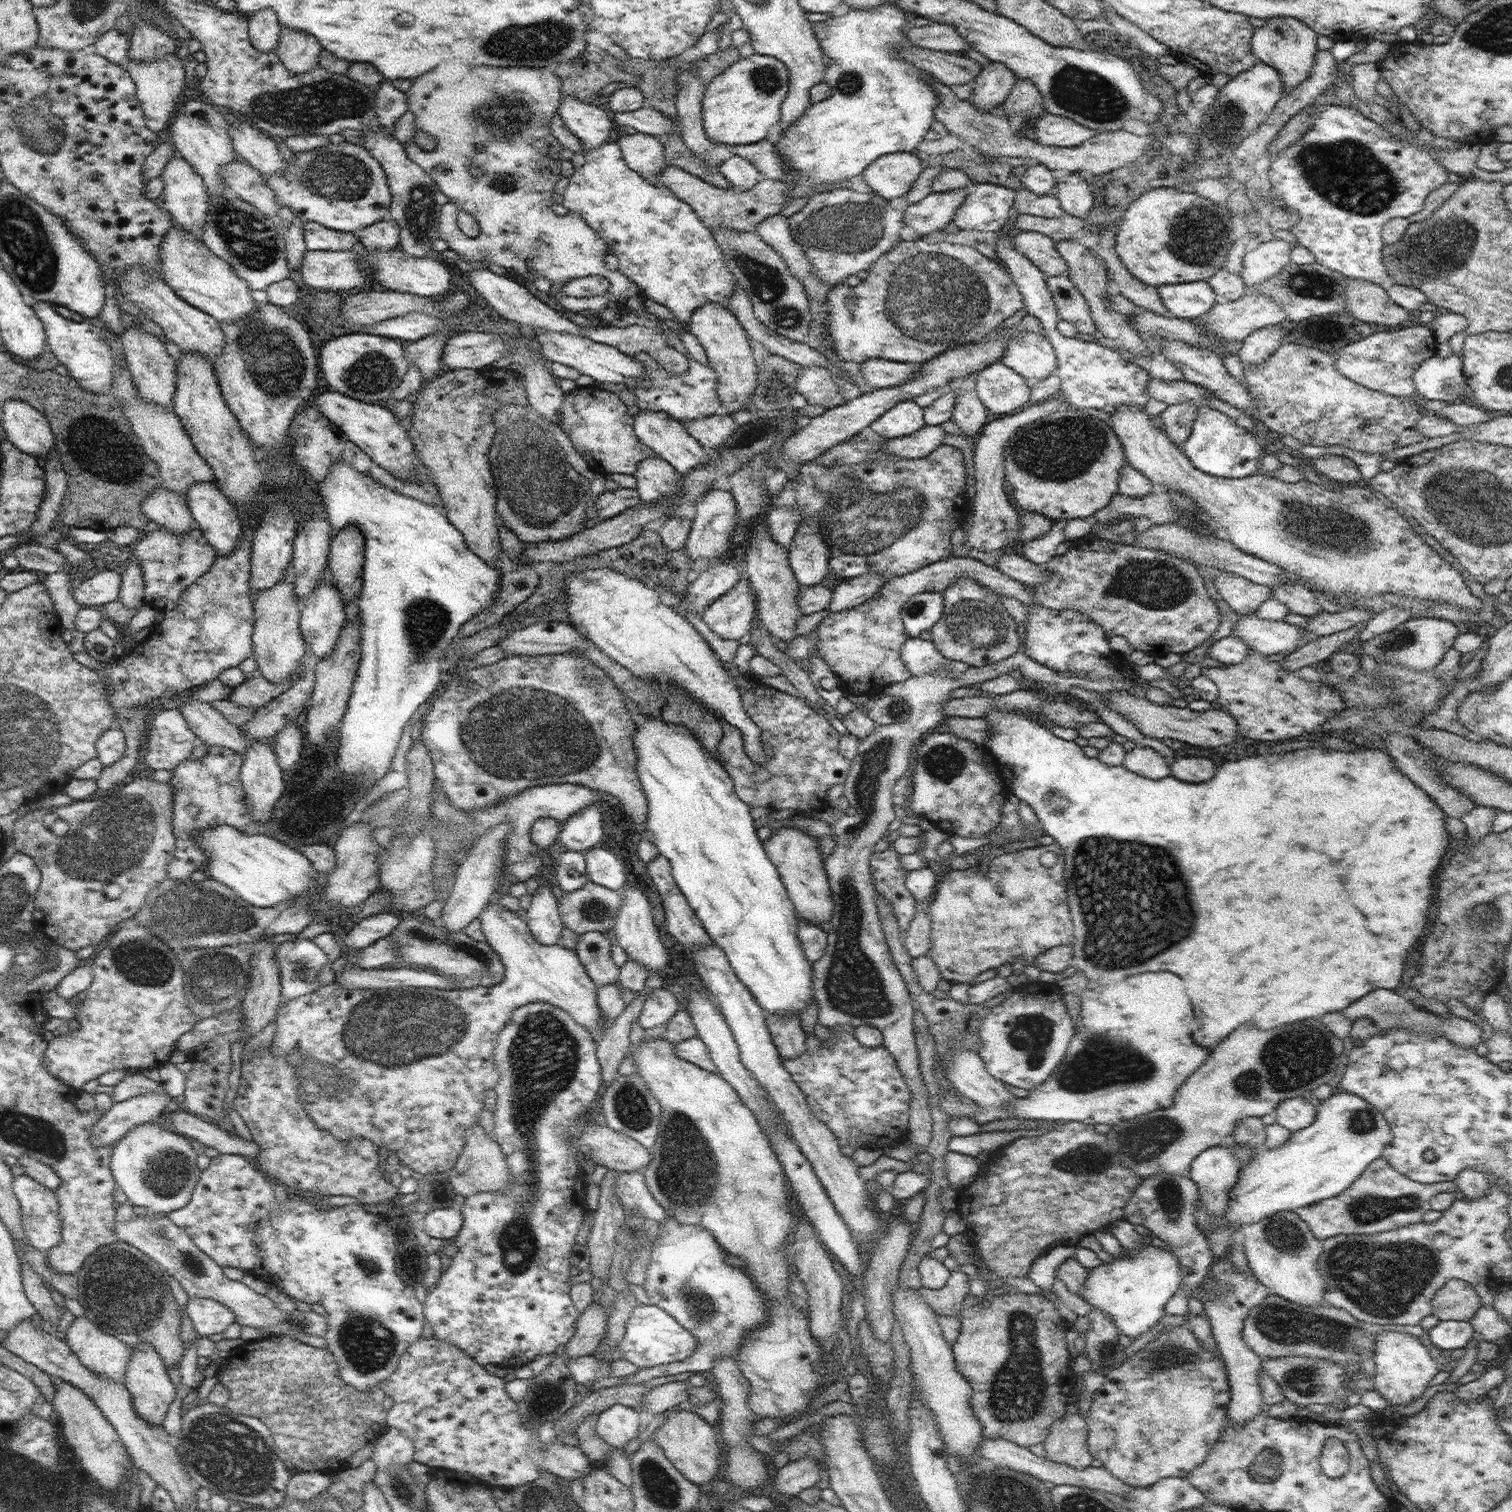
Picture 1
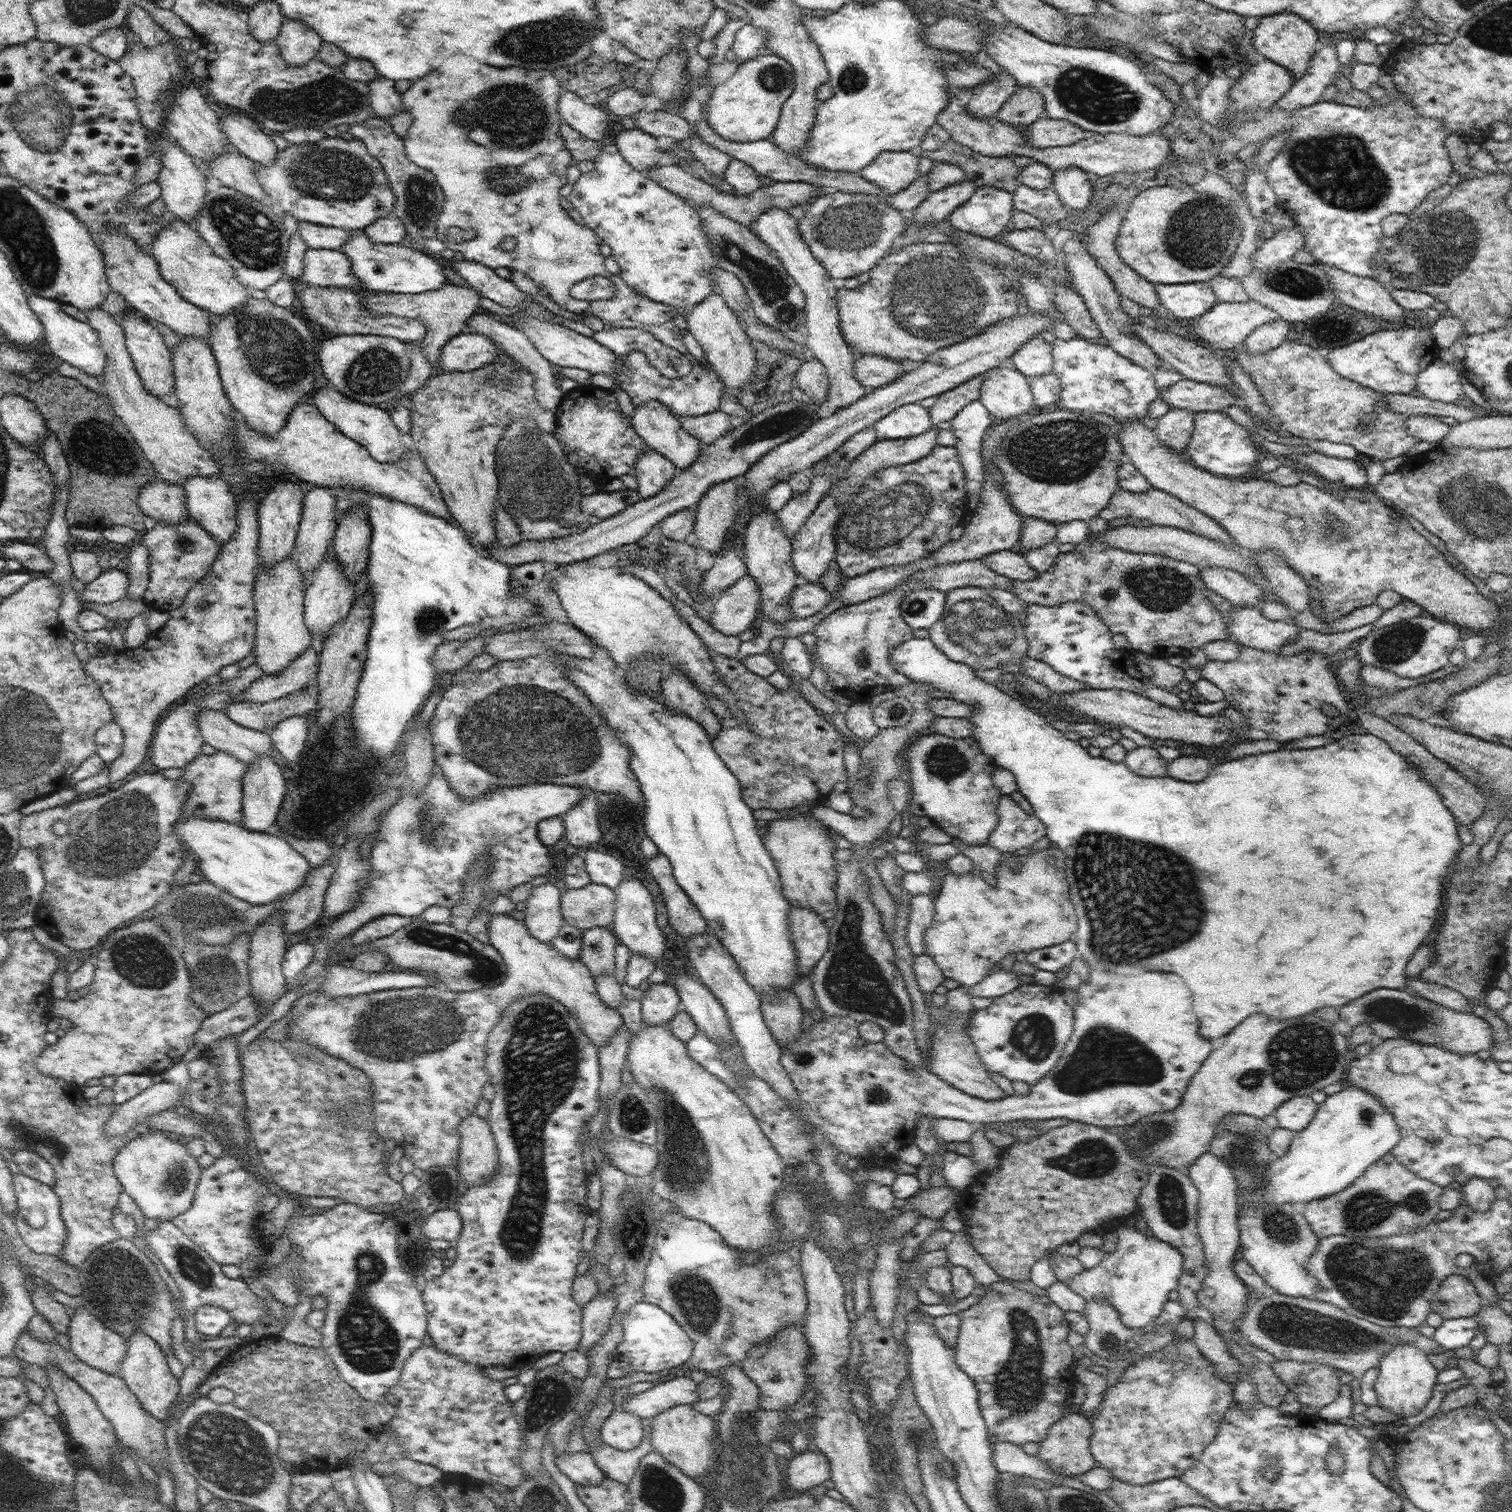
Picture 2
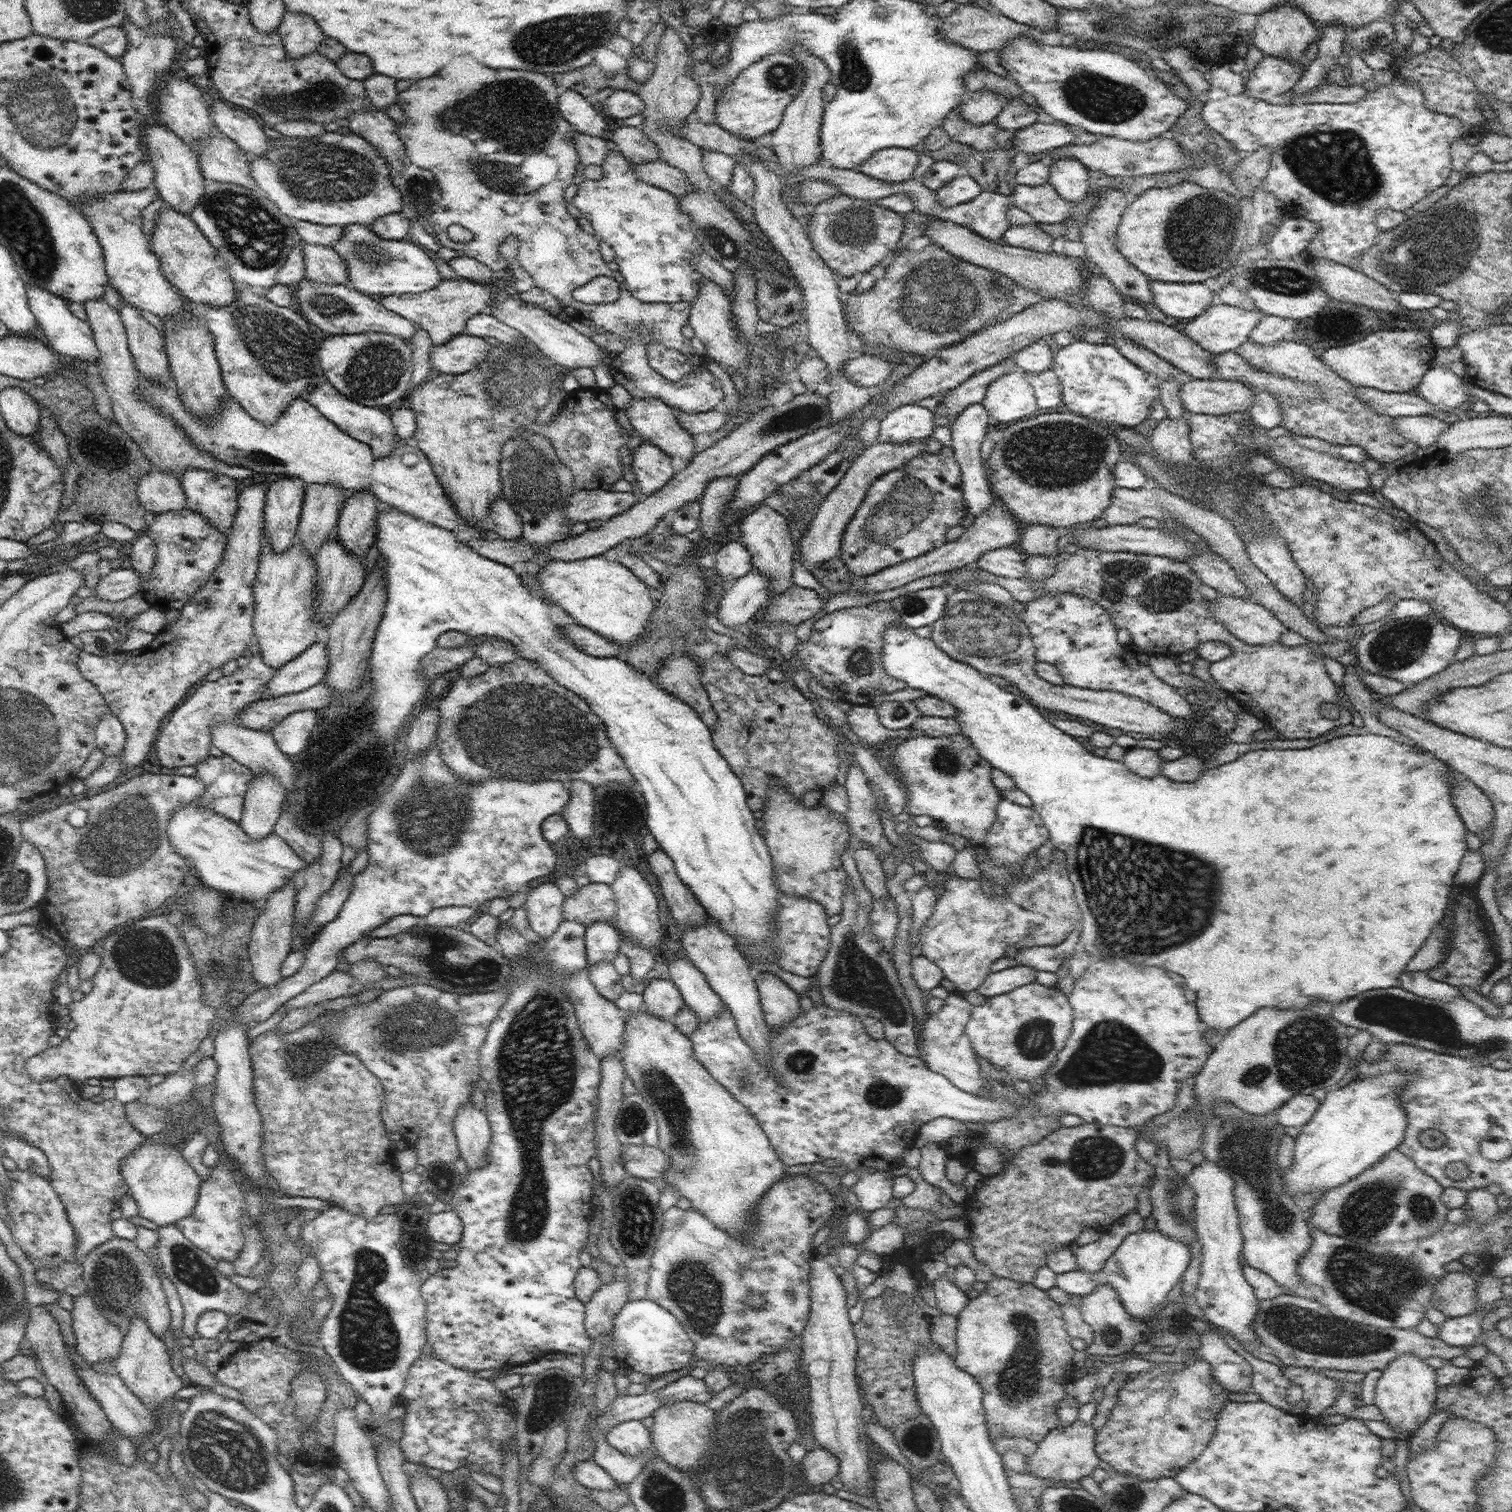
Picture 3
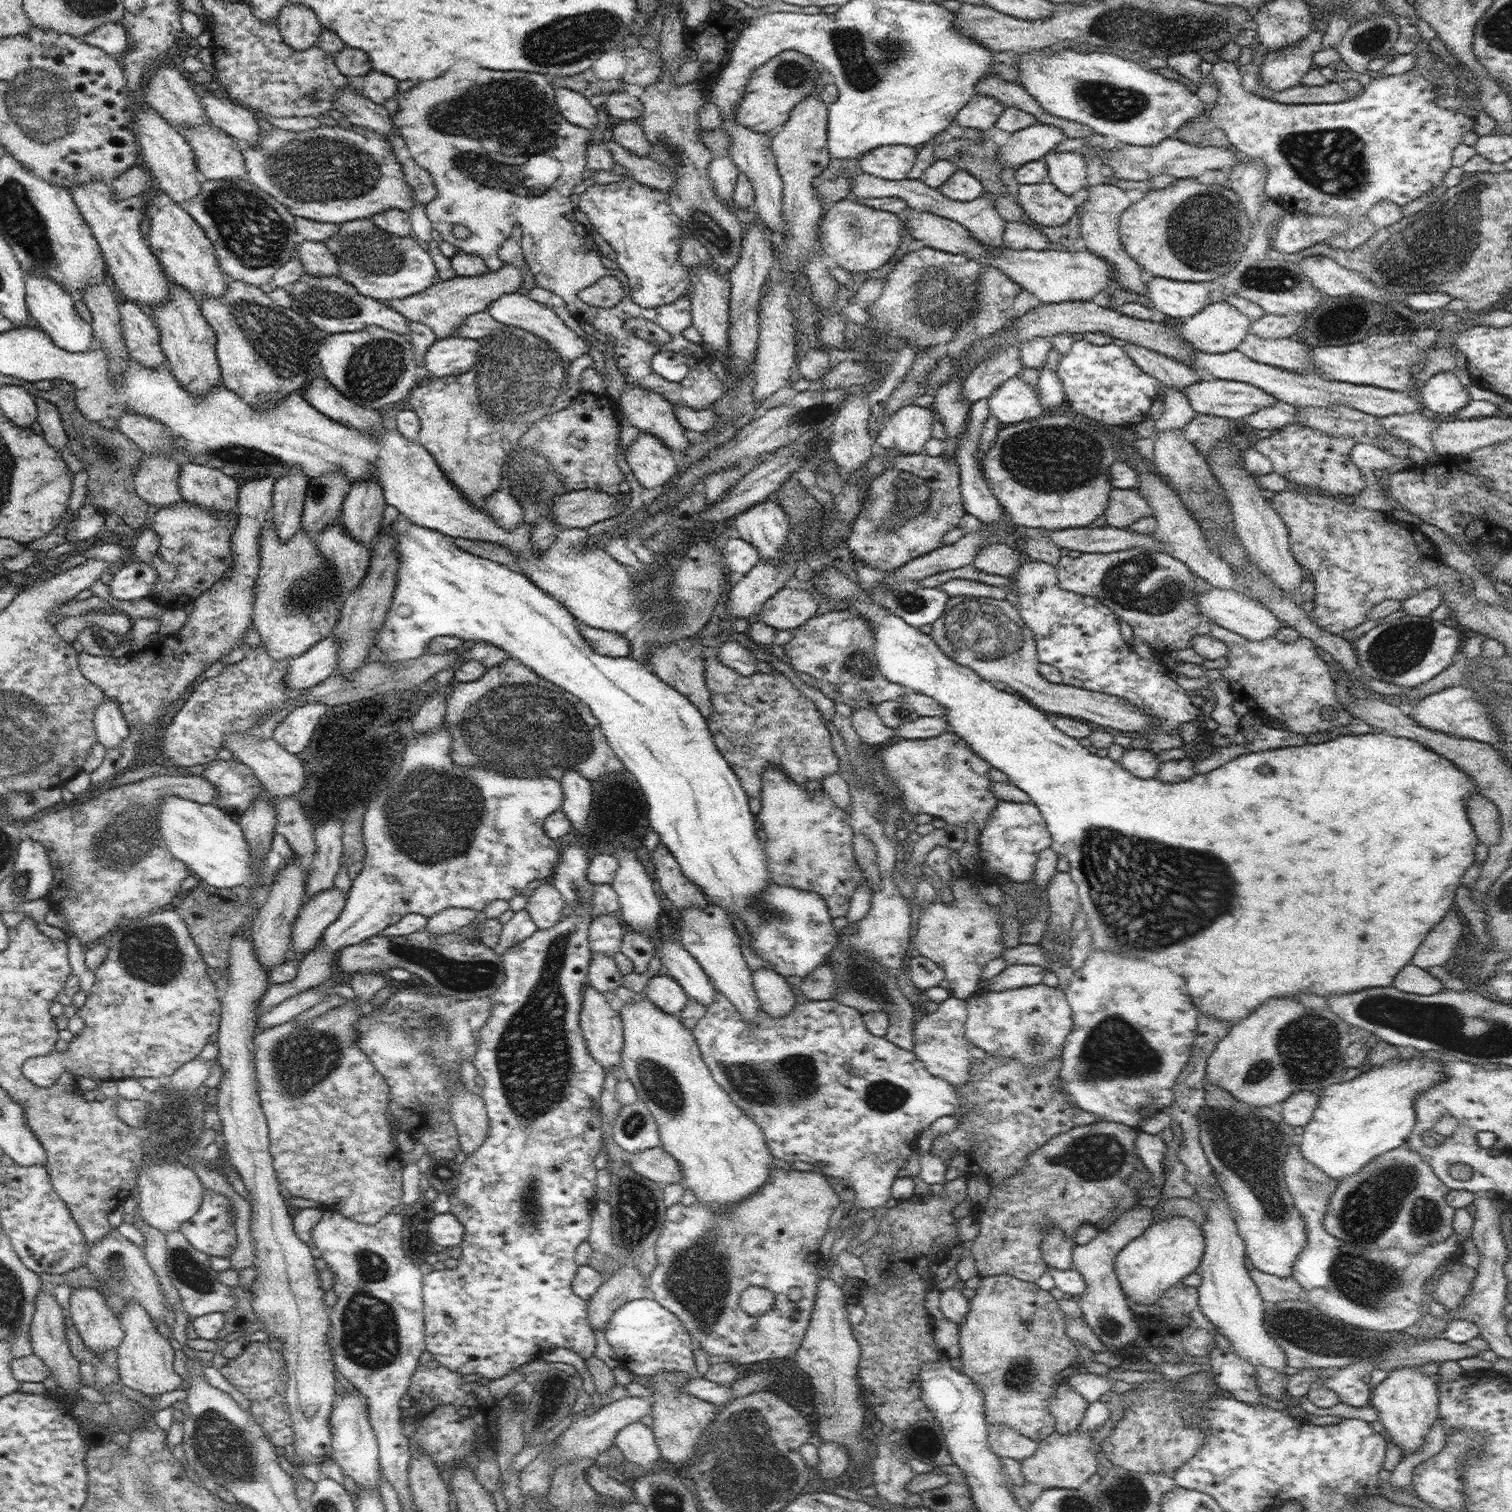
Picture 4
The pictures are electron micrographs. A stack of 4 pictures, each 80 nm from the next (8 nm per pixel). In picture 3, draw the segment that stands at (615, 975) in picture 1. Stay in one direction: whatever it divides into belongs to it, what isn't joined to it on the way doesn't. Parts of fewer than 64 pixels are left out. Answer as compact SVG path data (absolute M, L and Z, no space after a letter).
M613 920L589 924L585 930L588 968L601 962L612 962L619 953L622 936Z

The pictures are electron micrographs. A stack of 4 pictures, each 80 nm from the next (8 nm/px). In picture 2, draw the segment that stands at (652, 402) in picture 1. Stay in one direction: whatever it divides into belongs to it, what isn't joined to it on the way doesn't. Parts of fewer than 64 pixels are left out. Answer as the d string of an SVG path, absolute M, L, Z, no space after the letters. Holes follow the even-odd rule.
M454 56L454 58L448 58L440 68L432 70L430 74L418 78L408 90L405 90L402 95L403 109L412 115L413 121L408 129L408 134L404 136L403 142L405 144L405 154L409 160L428 170L438 182L438 185L443 190L445 194L445 202L441 211L440 216L438 216L437 221L437 238L440 239L444 244L445 248L450 248L454 252L462 252L466 260L472 262L479 262L480 264L489 266L490 269L504 268L509 269L514 272L524 272L529 278L540 288L545 286L549 298L554 300L556 304L559 304L562 308L574 312L574 314L580 314L580 316L585 317L587 314L594 314L598 316L598 320L602 320L604 324L604 329L606 328L641 328L651 332L658 340L661 340L666 346L675 348L679 350L682 354L690 356L688 349L682 341L684 331L680 330L674 323L674 318L678 316L685 317L687 312L686 309L681 309L680 307L665 305L661 302L654 302L650 298L646 298L643 294L636 293L628 283L619 276L619 274L611 274L606 269L604 265L605 257L602 255L600 250L600 245L603 243L601 238L586 225L576 224L572 218L564 211L564 208L560 206L561 195L558 193L560 188L568 183L568 178L566 178L566 170L570 166L570 161L572 156L569 150L564 144L564 139L560 136L561 124L563 123L563 118L560 116L558 103L559 96L563 93L564 88L562 88L561 83L556 78L553 71L550 70L526 70L526 68L518 68L518 66L510 66L510 68L494 68L494 66L488 66L488 64L482 64L482 62L476 62L474 58L470 56ZM474 230L476 232L476 237L462 241L456 235L461 231ZM506 237L512 237L517 243L515 250L513 252L506 252L501 248L501 244ZM602 276L608 278L616 286L616 294L604 302L578 302L578 299L572 298L570 294L570 289L574 284L581 282L582 280L594 277ZM639 350L627 355L619 355L617 360L623 364L623 367L613 376L615 387L626 391L636 407L646 405L648 401L658 401L670 409L676 418L702 416L720 410L720 401L723 400L723 382L716 373L710 371L707 365L701 366L700 362L693 357L691 357L693 363L691 371L686 376L676 379L666 378Z

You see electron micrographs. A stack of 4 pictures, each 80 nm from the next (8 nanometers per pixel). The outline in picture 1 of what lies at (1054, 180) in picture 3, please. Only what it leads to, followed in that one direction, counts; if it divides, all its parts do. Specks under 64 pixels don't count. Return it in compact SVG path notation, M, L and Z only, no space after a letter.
M1078 173L1058 178L1054 194L1066 214L1086 220L1094 204L1091 186Z

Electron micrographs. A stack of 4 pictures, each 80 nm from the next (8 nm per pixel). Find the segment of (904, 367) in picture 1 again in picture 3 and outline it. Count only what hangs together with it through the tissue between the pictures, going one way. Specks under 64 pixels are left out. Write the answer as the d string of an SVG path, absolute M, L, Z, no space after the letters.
M870 353L847 360L843 374L858 386L873 389L890 376L892 369L892 364L876 359Z

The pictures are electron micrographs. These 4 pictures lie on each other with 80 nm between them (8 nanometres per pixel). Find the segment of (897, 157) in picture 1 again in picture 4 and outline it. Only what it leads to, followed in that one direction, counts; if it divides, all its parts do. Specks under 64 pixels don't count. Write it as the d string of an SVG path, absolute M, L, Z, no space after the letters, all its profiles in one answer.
M904 145L882 146L859 158L860 172L885 180L908 179L917 159L917 150Z

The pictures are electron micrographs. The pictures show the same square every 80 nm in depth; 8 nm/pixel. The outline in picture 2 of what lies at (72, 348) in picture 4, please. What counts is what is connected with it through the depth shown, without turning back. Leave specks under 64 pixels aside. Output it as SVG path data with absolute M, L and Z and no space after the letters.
M32 295L27 298L29 307L36 313L38 320L44 327L46 344L51 352L64 362L70 363L76 368L80 368L92 376L104 379L103 372L106 366L106 353L101 349L98 333L87 322L72 318L67 312L63 311L65 303L56 299L39 297Z

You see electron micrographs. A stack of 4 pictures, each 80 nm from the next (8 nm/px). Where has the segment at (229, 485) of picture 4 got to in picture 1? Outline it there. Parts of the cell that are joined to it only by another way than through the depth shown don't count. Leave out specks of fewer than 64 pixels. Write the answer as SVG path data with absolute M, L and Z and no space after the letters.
M215 479L208 482L195 482L187 490L187 501L195 525L202 531L204 538L217 550L218 556L229 555L238 543L245 523L238 516L233 502L221 493Z

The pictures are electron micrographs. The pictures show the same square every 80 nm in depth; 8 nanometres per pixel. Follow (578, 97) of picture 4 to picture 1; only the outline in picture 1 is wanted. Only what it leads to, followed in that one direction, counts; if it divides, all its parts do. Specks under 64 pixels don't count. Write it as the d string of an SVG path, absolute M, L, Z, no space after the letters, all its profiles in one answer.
M564 95L557 113L572 134L580 138L584 151L600 148L608 142L614 120L605 106L587 104L578 97Z

